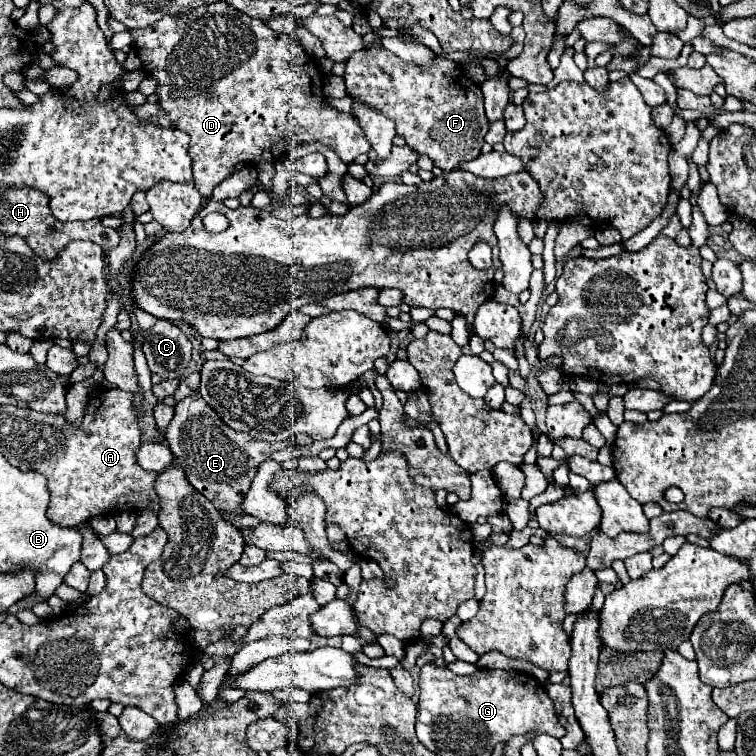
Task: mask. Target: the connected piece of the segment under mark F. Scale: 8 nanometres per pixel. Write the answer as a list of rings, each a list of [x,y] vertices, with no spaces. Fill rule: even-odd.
[[[370,47],[370,49],[356,51],[348,59],[344,81],[346,81],[348,95],[354,101],[364,101],[364,105],[370,105],[372,109],[390,117],[396,125],[396,135],[404,137],[406,143],[414,147],[416,151],[426,153],[434,161],[434,165],[438,165],[440,169],[452,171],[458,167],[460,161],[470,161],[480,155],[484,135],[488,133],[484,101],[482,101],[480,85],[474,83],[470,77],[466,77],[462,67],[458,69],[458,63],[448,61],[438,55],[430,69],[420,69],[416,65],[404,63],[400,57],[392,55],[384,47]]]

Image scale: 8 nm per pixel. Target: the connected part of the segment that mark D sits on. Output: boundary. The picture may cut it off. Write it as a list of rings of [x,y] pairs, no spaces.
[[[216,1],[216,3],[208,3],[202,5],[194,11],[190,11],[188,15],[174,15],[174,17],[164,17],[160,21],[156,21],[154,25],[148,25],[144,29],[132,29],[130,35],[134,37],[134,49],[136,55],[142,61],[142,71],[158,81],[156,87],[156,95],[158,95],[158,103],[162,105],[162,109],[168,113],[168,117],[172,119],[172,125],[184,133],[190,135],[190,157],[192,157],[192,167],[194,167],[194,185],[200,191],[202,197],[210,197],[212,189],[224,181],[226,177],[230,177],[234,173],[234,165],[236,163],[248,163],[248,165],[262,165],[262,163],[276,163],[280,161],[284,155],[288,155],[296,145],[308,145],[312,141],[328,145],[346,165],[350,165],[360,153],[368,153],[370,151],[370,143],[364,137],[364,131],[360,129],[360,125],[356,125],[356,117],[338,111],[336,107],[332,107],[326,97],[324,97],[324,75],[320,73],[316,61],[312,57],[308,57],[308,53],[304,53],[300,41],[296,35],[286,35],[286,33],[276,33],[274,29],[270,29],[264,21],[254,19],[246,13],[236,11],[234,7],[230,7],[224,1]]]

